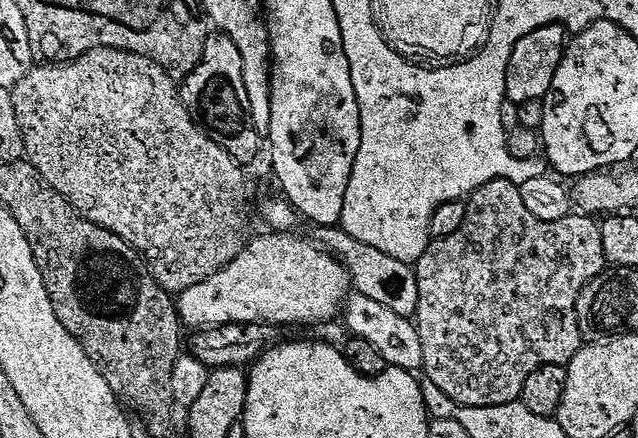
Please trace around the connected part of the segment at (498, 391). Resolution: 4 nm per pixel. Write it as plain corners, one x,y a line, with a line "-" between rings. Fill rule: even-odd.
494,180
481,186
471,193
466,205
465,222
461,222
457,234
449,234
440,240
432,239
425,254
421,254
421,258
413,266
417,278
417,291
421,294
421,298
417,298
417,310
413,317
413,323
421,334
421,350
425,350
421,372
429,377
433,386
438,386
444,394
449,394
449,398
453,398
453,402
462,408
514,404
522,397
525,381
528,380
529,374
533,374
533,370
546,364
566,366
579,353
581,337
575,313
579,295
589,282
593,282
593,278
603,275
608,267
605,249
601,247
600,221
590,216
572,214
561,218
561,222
541,222
541,218
533,218
533,214
525,210
525,202
521,202
519,185
508,180

